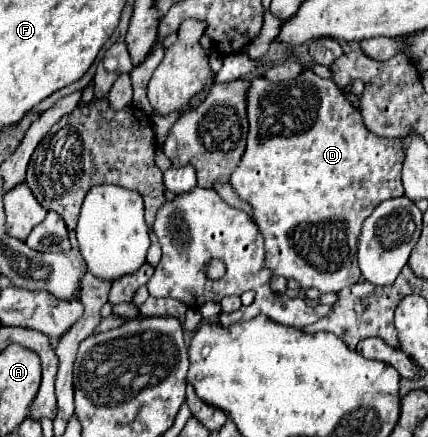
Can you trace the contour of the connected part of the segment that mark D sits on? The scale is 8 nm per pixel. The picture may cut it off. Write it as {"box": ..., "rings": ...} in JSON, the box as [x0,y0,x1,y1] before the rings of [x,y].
{"box":[230,70,404,294],"rings":[[[304,70],[298,78],[294,78],[290,82],[268,82],[266,78],[254,78],[252,88],[248,92],[248,120],[250,120],[248,146],[246,146],[242,164],[230,176],[230,186],[238,192],[238,196],[242,196],[242,200],[250,202],[254,208],[254,220],[256,220],[262,236],[266,238],[266,268],[272,270],[272,274],[276,274],[276,276],[294,278],[300,284],[300,288],[304,288],[304,290],[316,288],[320,294],[338,292],[350,284],[356,284],[360,280],[360,268],[358,268],[358,260],[356,260],[356,244],[358,244],[358,234],[360,234],[362,222],[370,216],[374,206],[378,206],[380,202],[384,202],[388,198],[396,198],[396,196],[404,194],[404,186],[400,180],[404,154],[402,154],[400,142],[396,138],[374,136],[366,128],[366,124],[360,116],[360,110],[354,108],[352,102],[348,102],[344,98],[342,90],[334,84],[334,80],[324,80],[324,78],[316,76],[312,70]]]}

